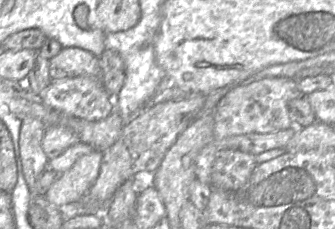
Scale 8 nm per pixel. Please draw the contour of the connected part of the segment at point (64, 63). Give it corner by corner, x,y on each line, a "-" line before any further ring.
62,48
49,60
49,75
51,80
78,76
101,79
99,57
81,48

